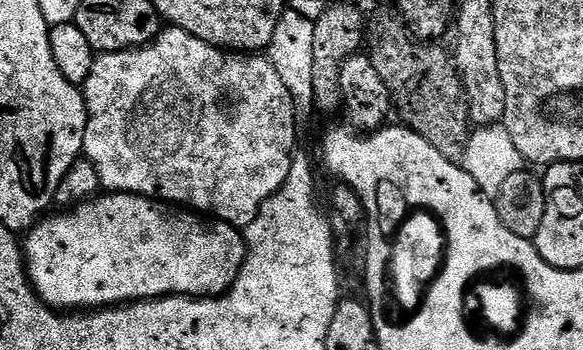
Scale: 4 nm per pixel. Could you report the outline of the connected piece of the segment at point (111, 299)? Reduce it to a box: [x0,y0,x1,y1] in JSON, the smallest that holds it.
[24,191,246,311]

